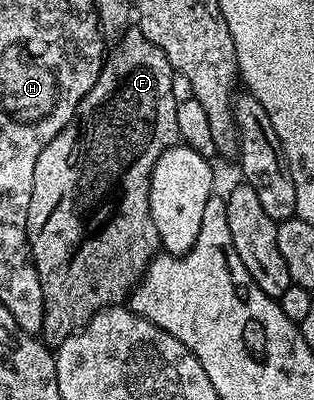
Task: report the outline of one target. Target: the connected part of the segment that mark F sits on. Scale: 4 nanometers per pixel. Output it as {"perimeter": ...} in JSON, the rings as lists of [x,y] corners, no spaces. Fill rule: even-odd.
{"perimeter":[[[125,29],[120,32],[117,44],[113,52],[108,52],[107,58],[101,64],[101,72],[95,81],[95,85],[83,97],[83,101],[77,106],[73,120],[69,122],[59,134],[57,134],[46,147],[41,150],[35,161],[35,181],[31,185],[31,201],[25,218],[25,233],[27,236],[27,250],[33,260],[33,267],[39,273],[39,285],[43,287],[43,325],[40,334],[44,342],[50,348],[55,349],[67,337],[71,337],[76,331],[80,331],[90,319],[94,319],[101,311],[108,307],[124,304],[128,300],[132,290],[141,282],[149,264],[153,262],[161,247],[161,238],[155,229],[155,221],[149,212],[149,190],[151,189],[151,173],[155,169],[155,161],[163,157],[167,149],[178,146],[181,134],[177,121],[177,105],[175,93],[171,93],[171,81],[174,69],[167,61],[163,49],[159,45],[151,45],[147,37],[143,37],[140,29]]]}

